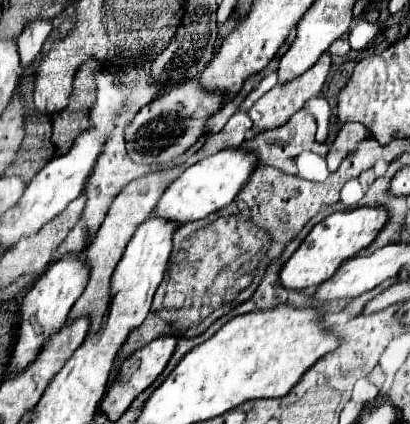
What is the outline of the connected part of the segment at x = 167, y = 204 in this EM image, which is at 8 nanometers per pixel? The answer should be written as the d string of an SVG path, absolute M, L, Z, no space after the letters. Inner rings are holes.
M224 149L216 155L210 155L188 167L176 181L172 181L152 213L176 225L204 219L206 215L230 205L254 169L256 157L252 157L252 153L244 153L242 149Z

